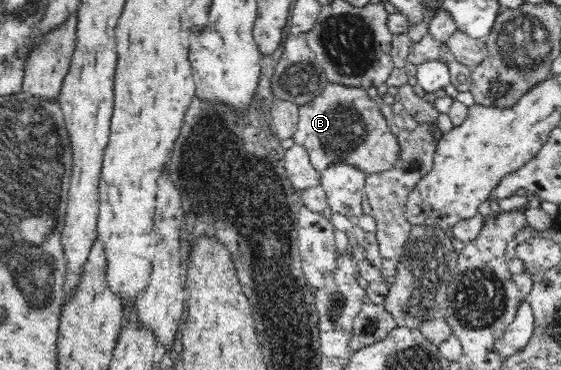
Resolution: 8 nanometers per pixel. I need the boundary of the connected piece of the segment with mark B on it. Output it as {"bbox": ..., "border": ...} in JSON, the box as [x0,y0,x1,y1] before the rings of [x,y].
{"bbox":[293,81,400,175],"border":[[[329,81],[313,101],[298,106],[293,139],[307,148],[312,165],[320,173],[339,161],[355,165],[368,175],[387,171],[396,163],[400,150],[399,142],[367,89]]]}

